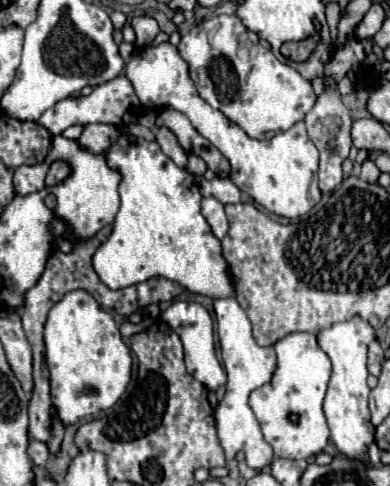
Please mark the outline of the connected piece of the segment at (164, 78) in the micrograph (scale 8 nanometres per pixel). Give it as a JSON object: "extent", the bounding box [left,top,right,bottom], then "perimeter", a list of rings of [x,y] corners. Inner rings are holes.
{"extent":[125,42,321,220],"perimeter":[[[169,42],[159,46],[147,46],[133,54],[125,66],[125,76],[131,80],[141,104],[147,108],[175,108],[189,118],[195,130],[203,134],[231,164],[229,178],[239,190],[247,192],[259,206],[271,214],[289,220],[307,215],[321,200],[317,188],[317,162],[319,152],[307,138],[305,124],[297,122],[291,130],[279,132],[271,140],[253,140],[237,124],[227,120],[219,110],[213,110],[195,90],[195,82],[189,76],[189,66],[179,58],[179,52]]]}

